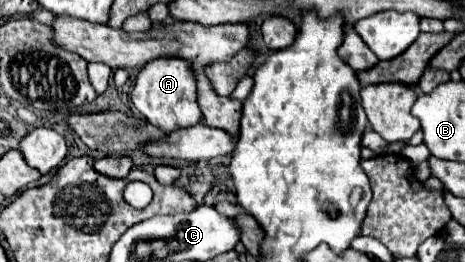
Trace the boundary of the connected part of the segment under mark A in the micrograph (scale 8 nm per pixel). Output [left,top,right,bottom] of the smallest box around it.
[130,58,202,134]

